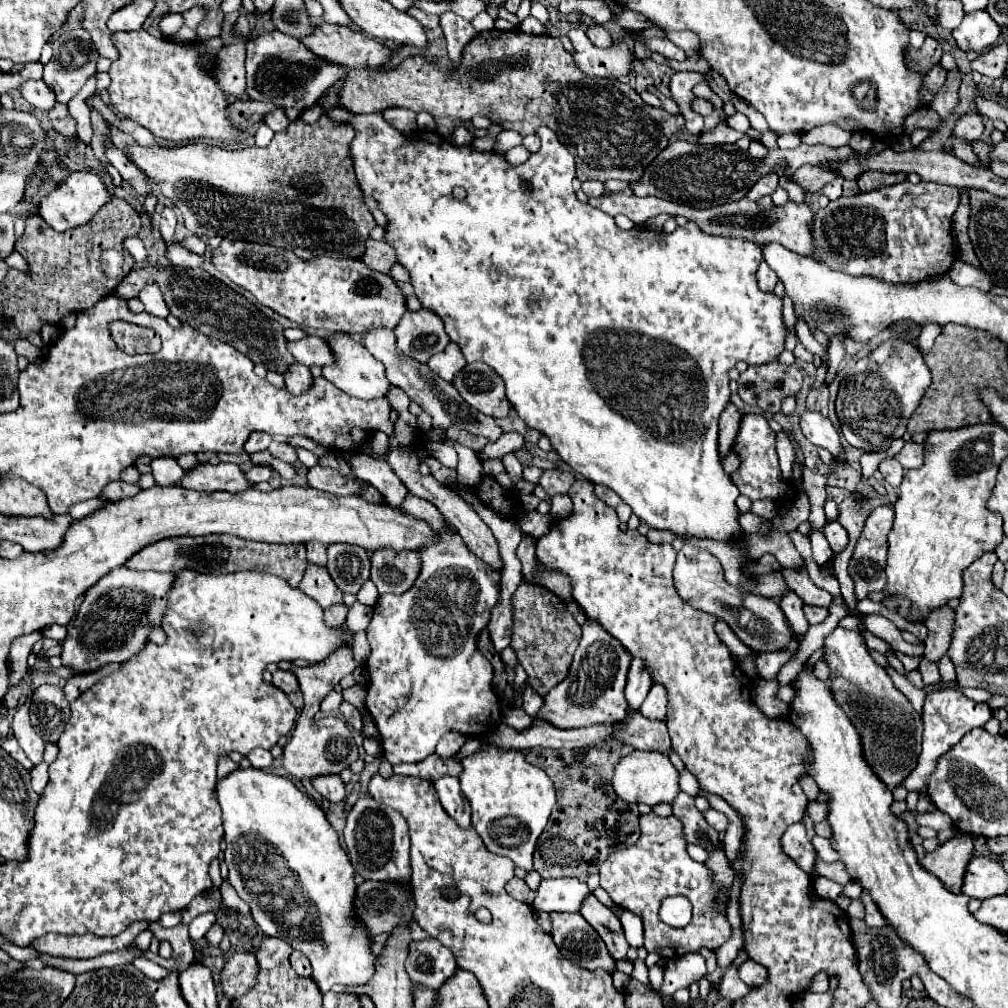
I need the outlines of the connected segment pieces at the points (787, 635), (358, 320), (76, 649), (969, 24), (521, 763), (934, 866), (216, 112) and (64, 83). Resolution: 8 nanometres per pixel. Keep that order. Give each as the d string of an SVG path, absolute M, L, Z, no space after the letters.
M685 544L677 554L673 576L675 576L675 588L685 602L689 602L697 610L715 614L717 618L725 618L735 636L753 652L779 652L787 648L787 644L791 642L793 630L779 604L773 598L743 594L739 586L729 586L723 578L723 568L719 560L711 552L699 546Z
M223 240L221 246L211 252L211 262L233 284L249 290L261 306L301 326L345 334L361 334L371 328L393 330L407 312L405 296L395 286L393 278L367 268L359 260L339 260L331 256L301 260L283 248Z
M119 566L103 576L95 586L85 592L85 600L79 614L63 640L61 662L63 666L79 672L95 672L111 662L125 662L135 656L155 626L161 626L161 618L167 604L167 590L173 584L173 574L153 570L131 570Z
M985 10L971 12L963 18L963 22L953 30L953 38L957 42L957 48L963 52L977 52L991 48L999 40L1001 28L995 26L993 18L985 14Z
M485 746L463 762L461 790L471 804L471 822L485 848L493 854L507 856L523 870L533 868L535 842L541 836L549 814L555 806L555 788L543 770L531 766L521 752L497 750Z
M959 834L949 842L941 844L935 852L925 854L925 858L921 858L919 864L927 872L937 876L949 892L959 894L967 862L971 860L971 850L973 850L971 836Z
M145 30L137 32L115 32L113 40L119 50L119 60L111 64L111 86L109 98L111 104L129 120L135 120L151 134L159 138L167 138L173 142L197 140L197 138L213 138L213 140L233 140L239 130L233 128L233 122L227 118L227 102L223 90L217 86L215 78L207 74L201 66L203 58L195 52L193 44L181 44L173 40L157 40Z
M79 28L79 30L69 30L63 32L55 42L53 42L53 58L45 64L43 70L43 82L55 92L57 102L67 104L87 82L89 76L93 76L95 70L95 62L97 62L99 54L91 44L91 36L87 30Z

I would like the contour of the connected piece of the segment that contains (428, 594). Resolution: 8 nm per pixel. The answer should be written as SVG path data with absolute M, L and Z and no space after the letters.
M409 494L401 504L401 510L431 522L441 540L419 550L423 568L411 590L401 596L379 596L377 604L373 606L371 624L367 628L371 654L365 664L369 672L365 706L375 720L379 734L383 736L385 758L391 764L419 762L427 758L435 752L435 746L445 732L455 730L467 736L485 734L493 732L499 726L499 720L502 720L500 699L492 683L493 666L477 650L477 636L487 626L491 610L499 598L501 576L495 574L487 564L479 562L479 558L467 550L463 538L459 538L459 534L447 526L431 502Z

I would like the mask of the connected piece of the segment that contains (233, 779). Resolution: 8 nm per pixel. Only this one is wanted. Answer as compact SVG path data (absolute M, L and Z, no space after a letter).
M253 766L245 768L245 770L237 768L231 774L227 774L223 780L217 782L215 792L217 792L217 800L219 800L221 808L223 808L223 822L225 822L223 828L225 828L225 842L227 842L225 862L227 862L227 868L229 868L229 882L237 890L237 894L251 906L251 916L253 916L255 924L259 926L259 930L263 930L267 936L275 936L275 938L287 940L295 950L303 952L309 958L311 968L313 968L313 980L317 982L321 994L329 992L337 984L363 986L375 972L375 958L377 956L371 954L371 940L367 938L363 926L353 918L353 900L355 900L355 888L357 888L355 882L353 882L355 870L353 870L347 854L343 852L343 848L339 844L339 836L333 830L333 826L327 822L323 810L305 792L301 792L301 788L297 788L289 778L279 776L279 774L271 774L271 772L265 772L265 770L257 770Z

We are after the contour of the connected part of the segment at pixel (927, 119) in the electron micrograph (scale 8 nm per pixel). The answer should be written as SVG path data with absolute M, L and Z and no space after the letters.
M923 106L923 110L917 110L915 114L911 114L911 118L907 118L905 122L905 132L911 134L915 128L927 128L929 132L937 128L939 124L939 114L933 112L931 106Z

